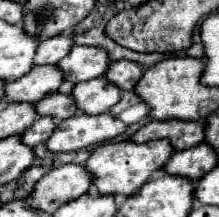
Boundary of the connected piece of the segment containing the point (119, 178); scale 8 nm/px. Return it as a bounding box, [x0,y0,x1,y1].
[82,140,172,199]

